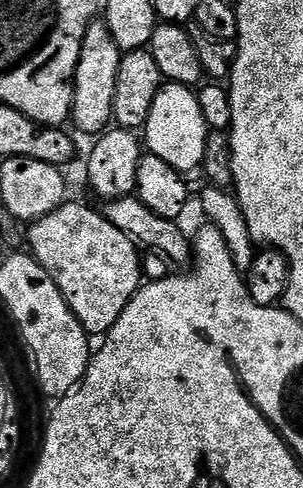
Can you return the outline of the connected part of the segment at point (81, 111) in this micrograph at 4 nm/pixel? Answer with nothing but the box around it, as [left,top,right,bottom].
[72,20,123,136]

